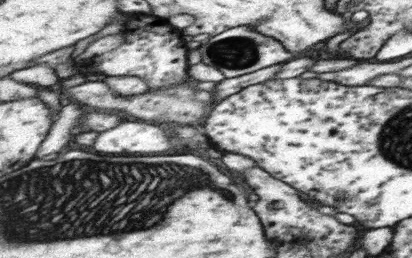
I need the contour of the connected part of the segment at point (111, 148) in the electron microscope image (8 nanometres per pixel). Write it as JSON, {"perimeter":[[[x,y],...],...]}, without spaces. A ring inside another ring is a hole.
{"perimeter":[[[123,122],[113,130],[101,132],[95,146],[97,152],[105,154],[139,154],[155,156],[173,150],[167,132],[161,126],[147,122]]]}

